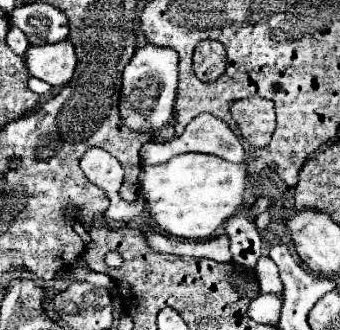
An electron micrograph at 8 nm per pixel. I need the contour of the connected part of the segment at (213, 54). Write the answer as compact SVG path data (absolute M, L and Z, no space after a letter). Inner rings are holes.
M202 41L194 53L196 75L202 81L214 81L226 69L226 51L218 41Z

